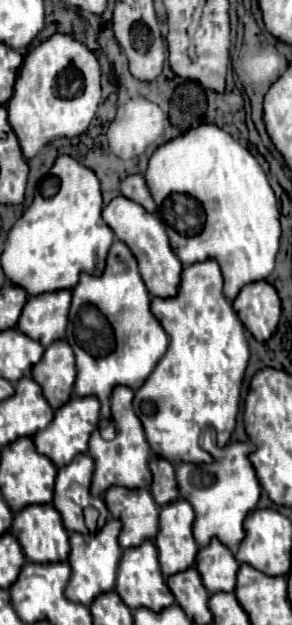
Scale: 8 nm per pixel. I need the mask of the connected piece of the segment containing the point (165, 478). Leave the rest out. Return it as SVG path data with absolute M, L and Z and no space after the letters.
M149 457L149 469L153 473L151 481L151 493L155 497L157 505L167 505L179 497L179 489L175 485L175 467L171 461L163 457Z

